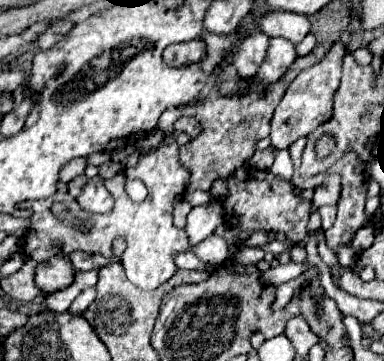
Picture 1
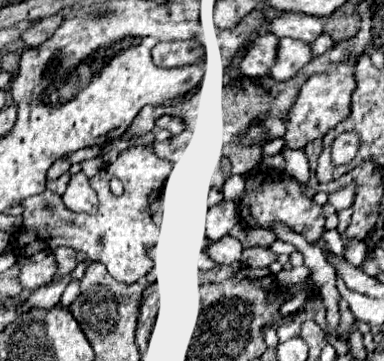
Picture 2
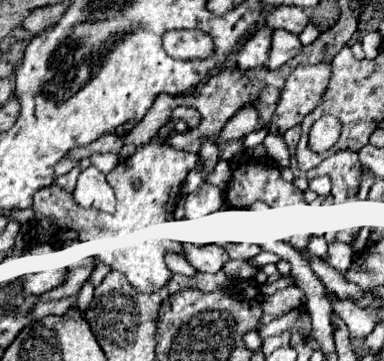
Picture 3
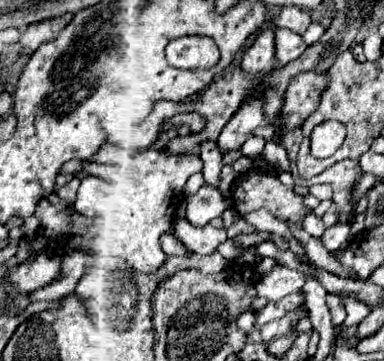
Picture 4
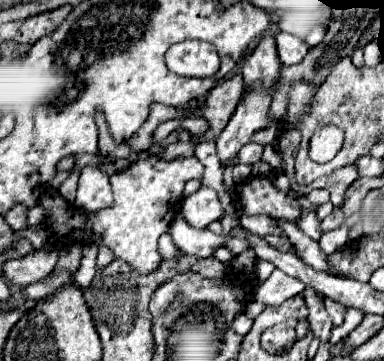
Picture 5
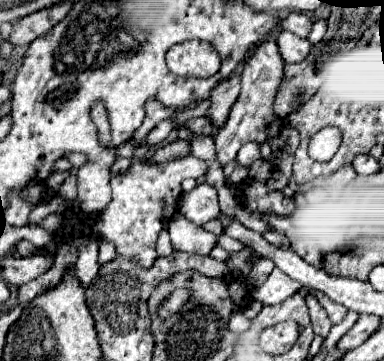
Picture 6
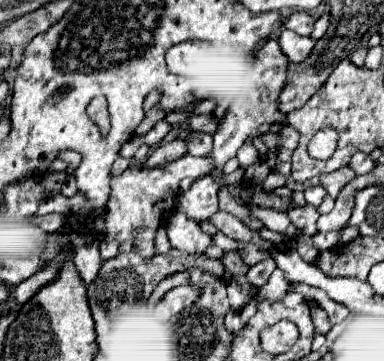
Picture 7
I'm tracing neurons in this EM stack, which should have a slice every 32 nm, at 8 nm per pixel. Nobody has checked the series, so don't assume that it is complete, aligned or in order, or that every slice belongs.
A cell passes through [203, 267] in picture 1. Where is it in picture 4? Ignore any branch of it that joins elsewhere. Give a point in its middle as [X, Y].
[172, 247]

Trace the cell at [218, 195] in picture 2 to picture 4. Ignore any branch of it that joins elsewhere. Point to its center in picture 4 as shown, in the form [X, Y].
[196, 182]

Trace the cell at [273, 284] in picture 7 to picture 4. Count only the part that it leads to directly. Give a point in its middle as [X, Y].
[281, 282]

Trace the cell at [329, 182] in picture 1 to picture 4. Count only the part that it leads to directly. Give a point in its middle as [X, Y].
[323, 192]

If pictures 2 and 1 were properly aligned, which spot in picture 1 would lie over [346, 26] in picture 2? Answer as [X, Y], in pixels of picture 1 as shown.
[330, 24]

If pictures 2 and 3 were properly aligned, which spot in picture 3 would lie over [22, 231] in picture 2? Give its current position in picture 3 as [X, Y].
[32, 225]

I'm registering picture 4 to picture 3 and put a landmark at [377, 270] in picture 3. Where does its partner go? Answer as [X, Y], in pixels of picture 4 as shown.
[375, 254]

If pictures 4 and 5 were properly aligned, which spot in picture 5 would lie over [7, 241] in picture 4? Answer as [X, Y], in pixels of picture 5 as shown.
[7, 236]

